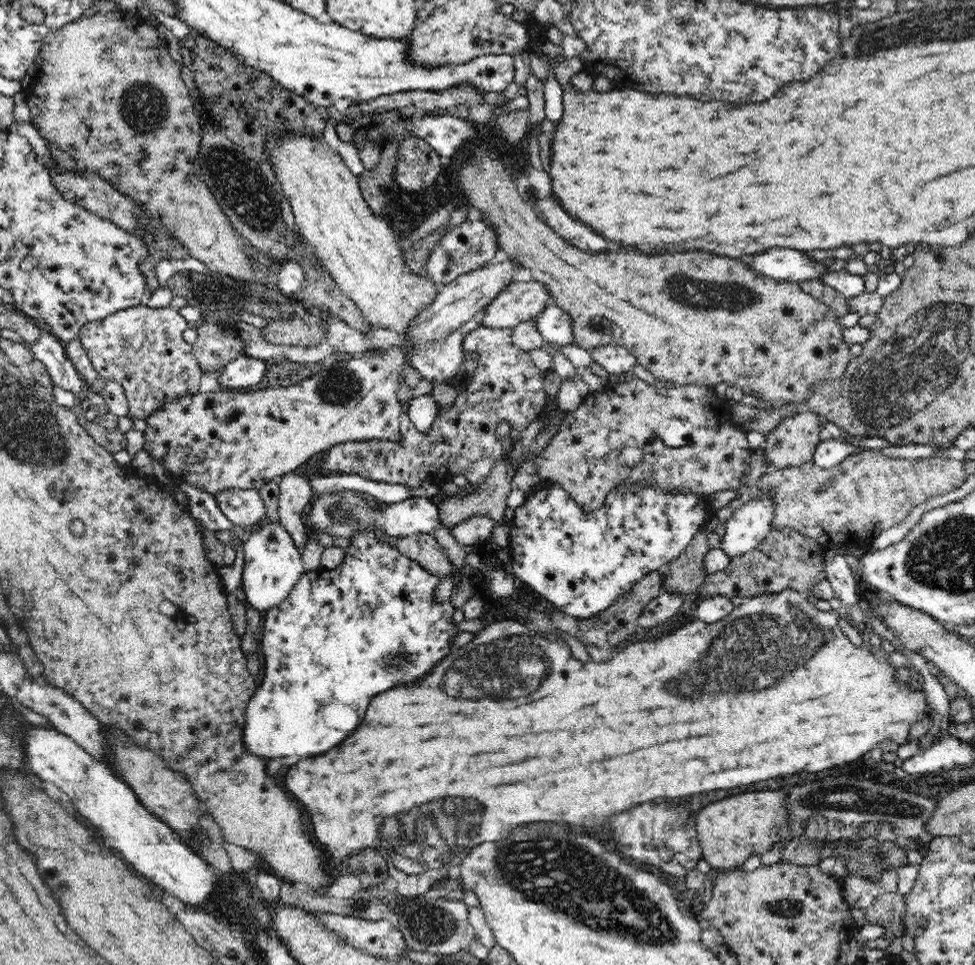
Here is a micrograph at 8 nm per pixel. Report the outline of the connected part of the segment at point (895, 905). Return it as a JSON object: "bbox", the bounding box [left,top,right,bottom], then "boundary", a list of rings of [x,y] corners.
{"bbox":[863,892,905,938],"boundary":[[[882,892],[869,907],[863,909],[866,924],[879,924],[886,928],[889,936],[902,938],[905,936],[903,914],[905,898],[895,892]]]}

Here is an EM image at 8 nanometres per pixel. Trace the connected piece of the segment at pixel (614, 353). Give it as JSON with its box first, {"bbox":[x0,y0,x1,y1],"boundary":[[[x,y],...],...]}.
{"bbox":[590,345,637,374],"boundary":[[[606,345],[592,349],[590,353],[592,360],[609,374],[628,374],[637,365],[634,353],[623,346]]]}

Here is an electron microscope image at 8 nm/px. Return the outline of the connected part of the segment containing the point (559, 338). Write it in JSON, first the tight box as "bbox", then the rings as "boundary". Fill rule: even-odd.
{"bbox":[536,304,576,346],"boundary":[[[550,304],[536,318],[536,328],[548,343],[568,346],[576,343],[574,318],[556,304]]]}

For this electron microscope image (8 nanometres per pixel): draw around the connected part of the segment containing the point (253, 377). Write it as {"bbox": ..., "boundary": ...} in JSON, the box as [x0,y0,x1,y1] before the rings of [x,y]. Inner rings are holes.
{"bbox":[209,354,266,390],"boundary":[[[243,354],[235,361],[230,362],[222,370],[222,374],[209,375],[216,378],[221,383],[223,389],[241,388],[238,390],[245,390],[244,388],[256,386],[264,378],[266,367],[266,361]]]}

